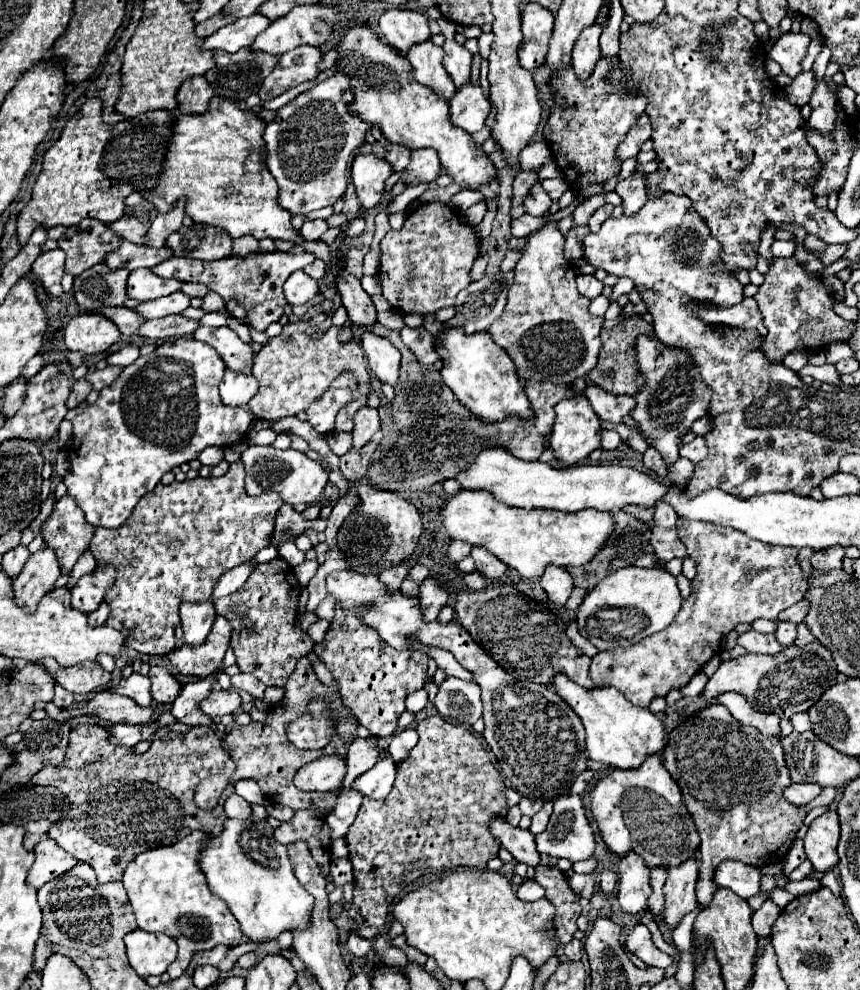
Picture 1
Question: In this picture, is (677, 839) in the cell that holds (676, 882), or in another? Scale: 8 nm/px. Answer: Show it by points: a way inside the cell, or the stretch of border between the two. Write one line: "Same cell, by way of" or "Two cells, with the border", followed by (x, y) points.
Two cells, with the border (667, 871), (669, 868), (683, 864), (683, 862), (686, 862), (688, 859), (698, 858)

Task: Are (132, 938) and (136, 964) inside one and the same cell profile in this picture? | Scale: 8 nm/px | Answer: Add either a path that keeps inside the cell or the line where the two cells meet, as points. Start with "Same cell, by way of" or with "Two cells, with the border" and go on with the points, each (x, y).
Same cell, by way of (135, 951)

